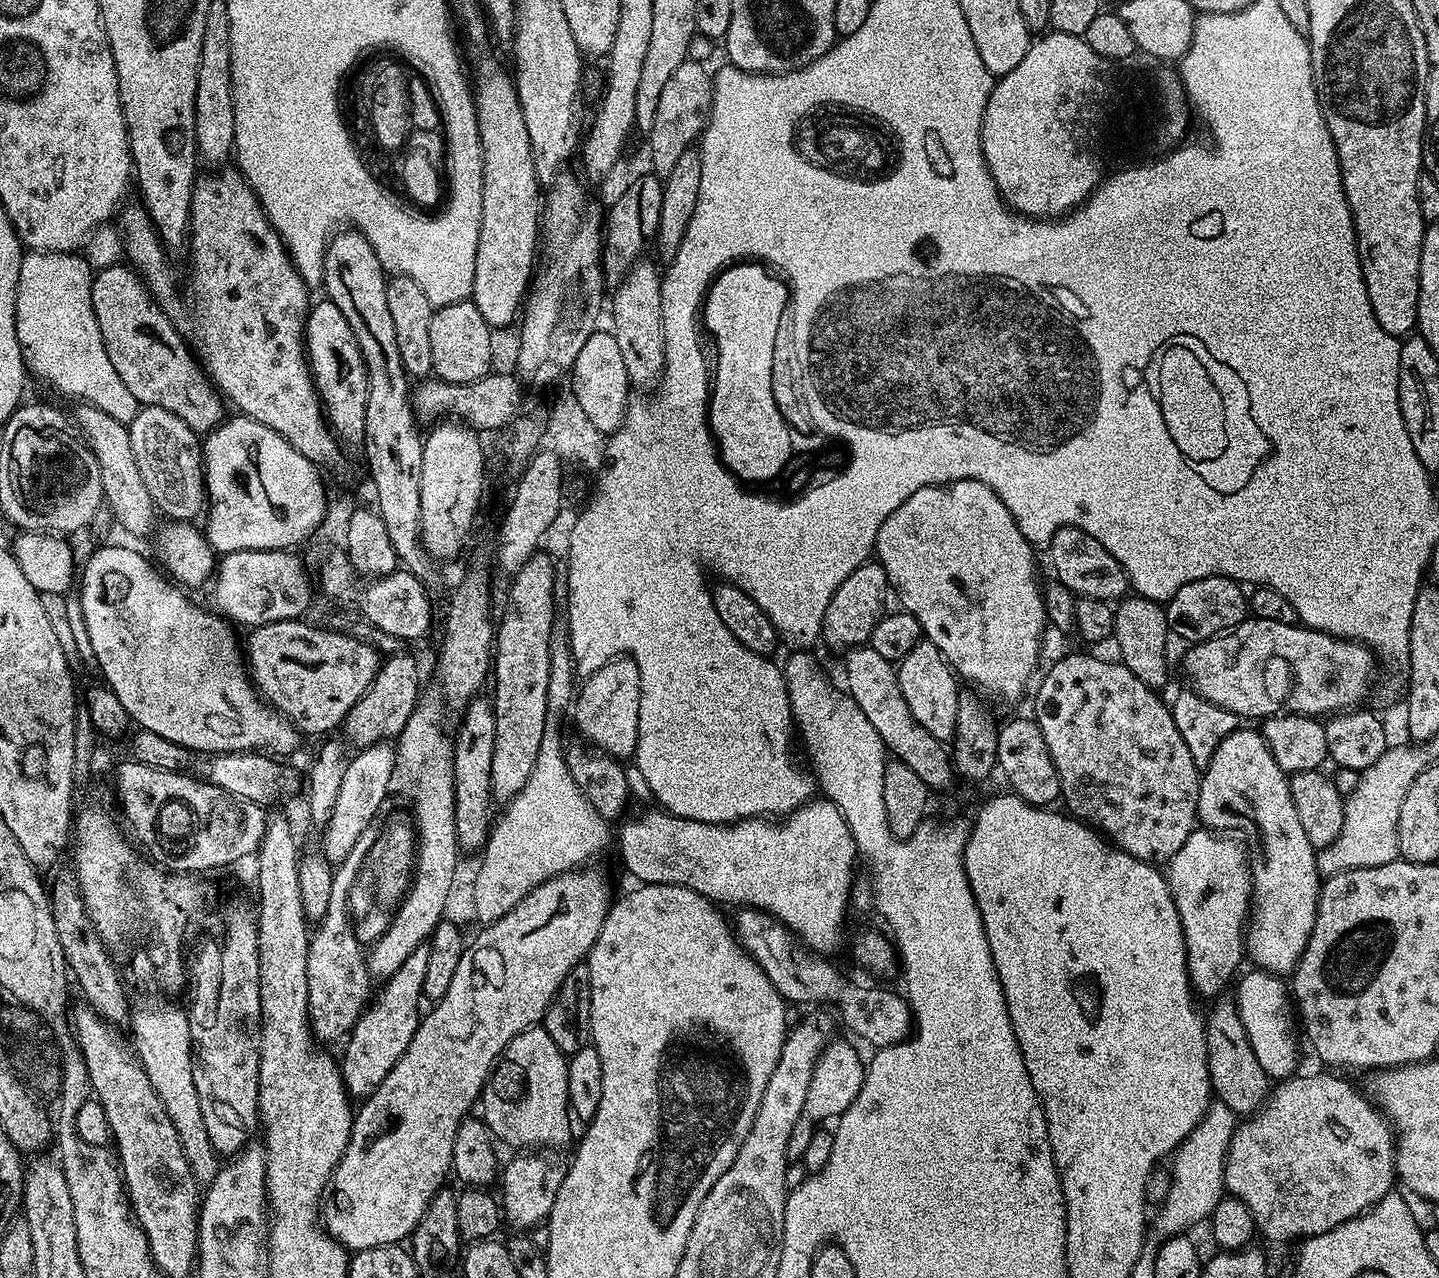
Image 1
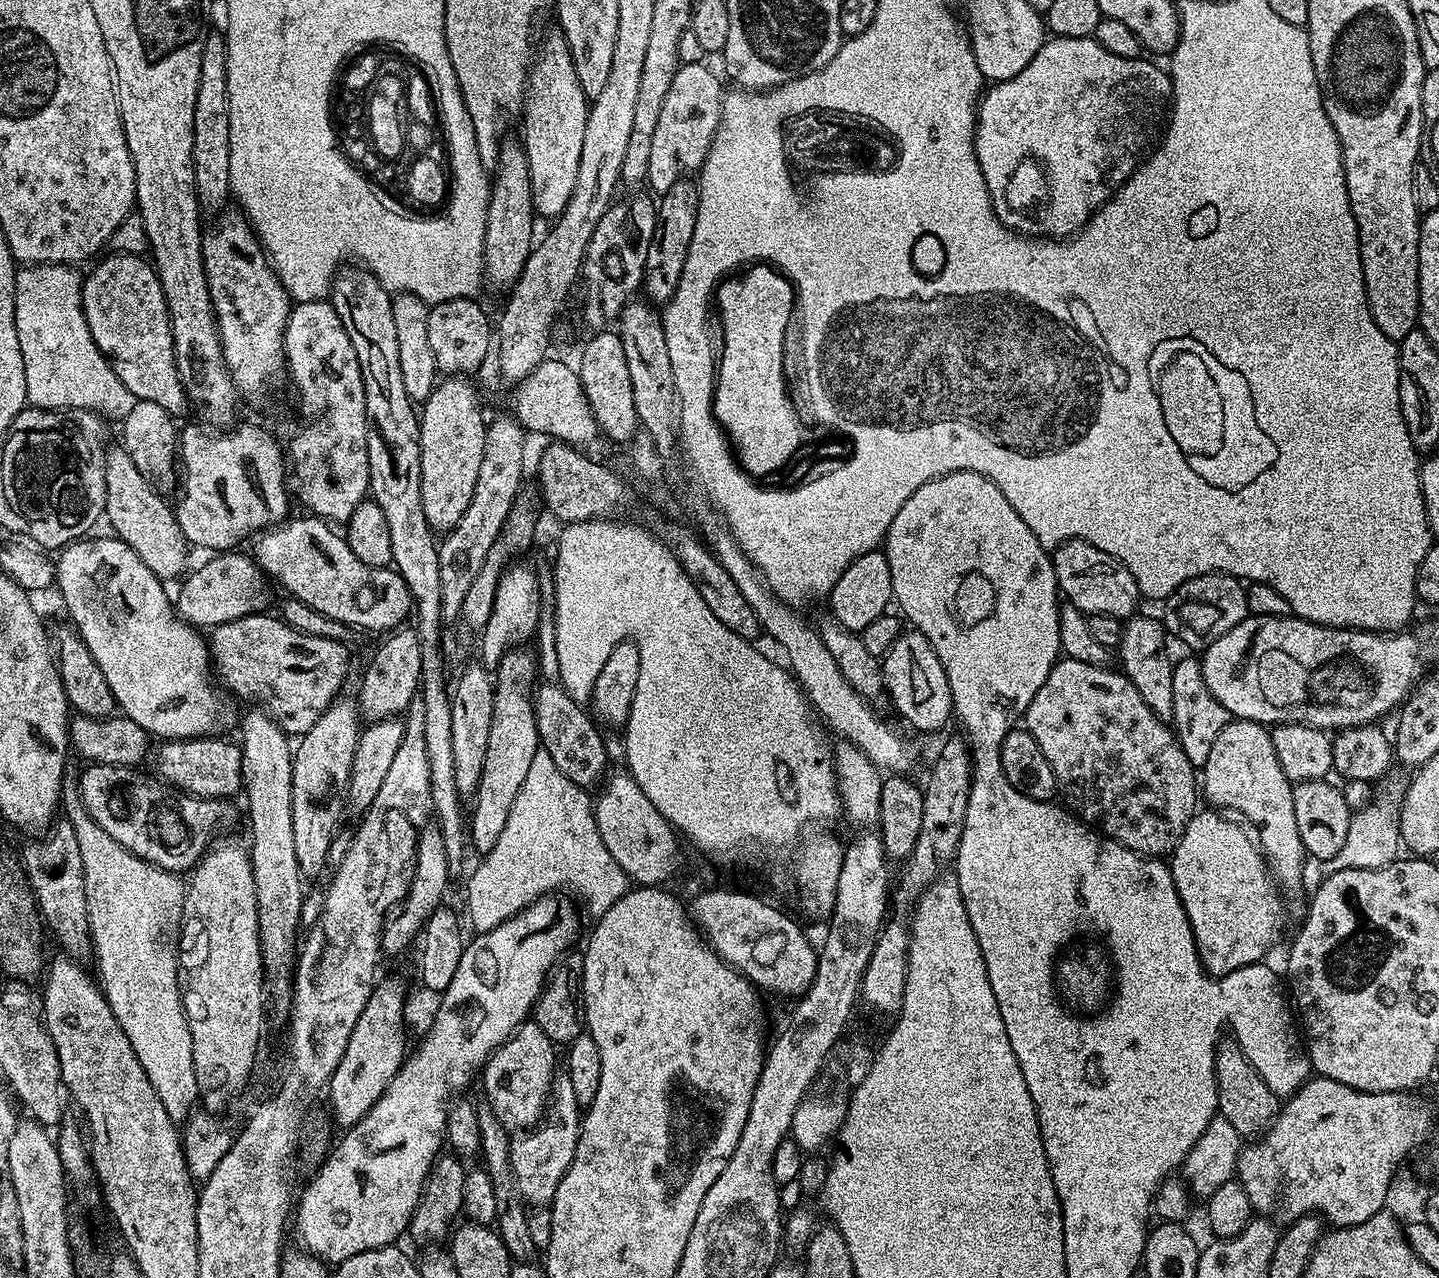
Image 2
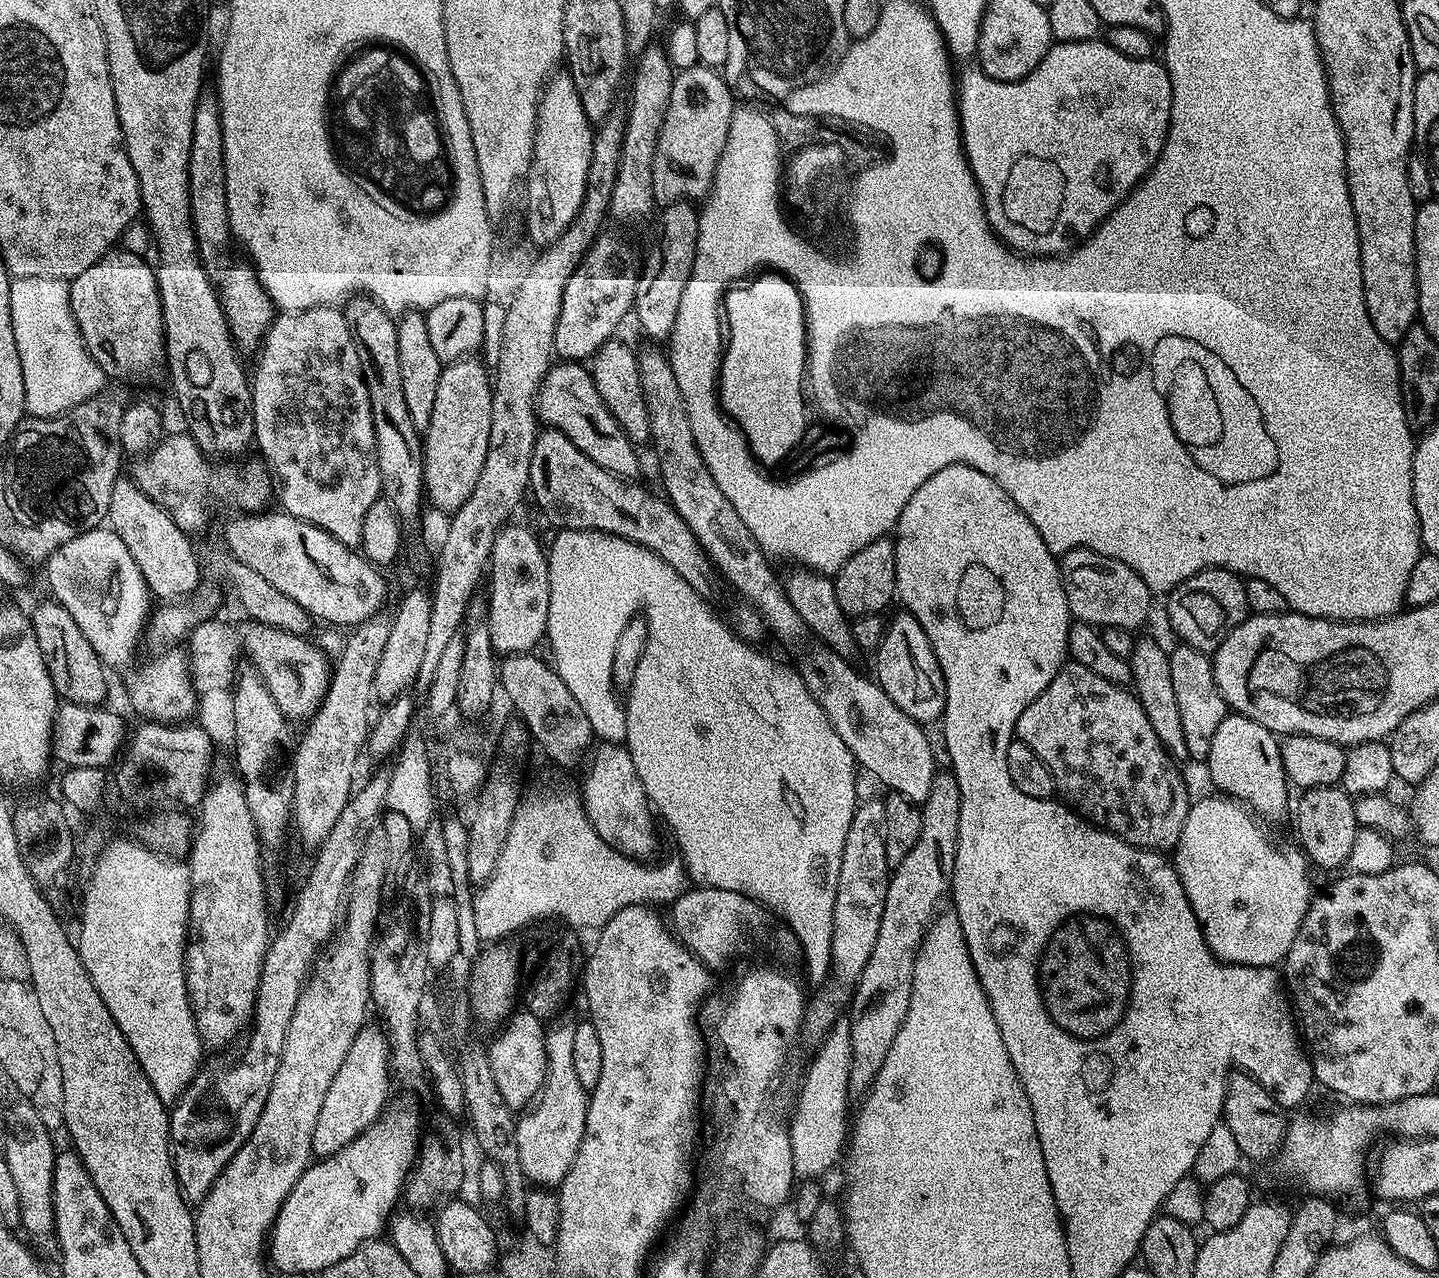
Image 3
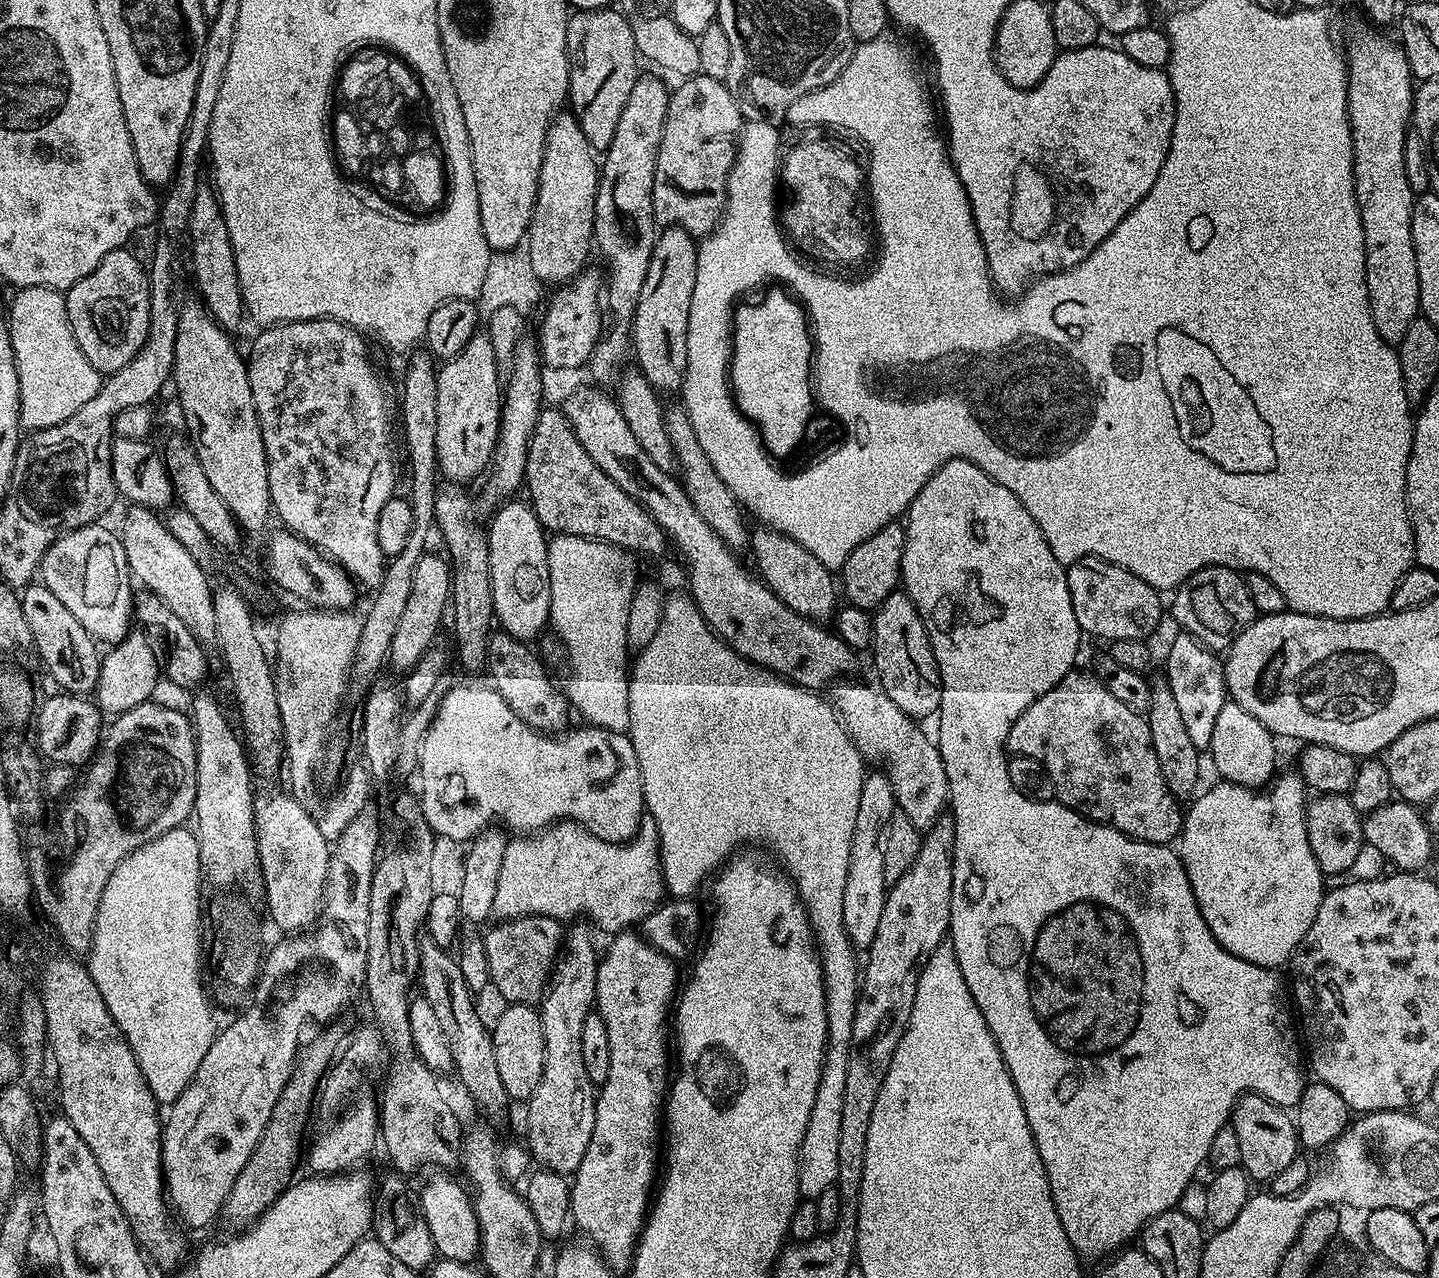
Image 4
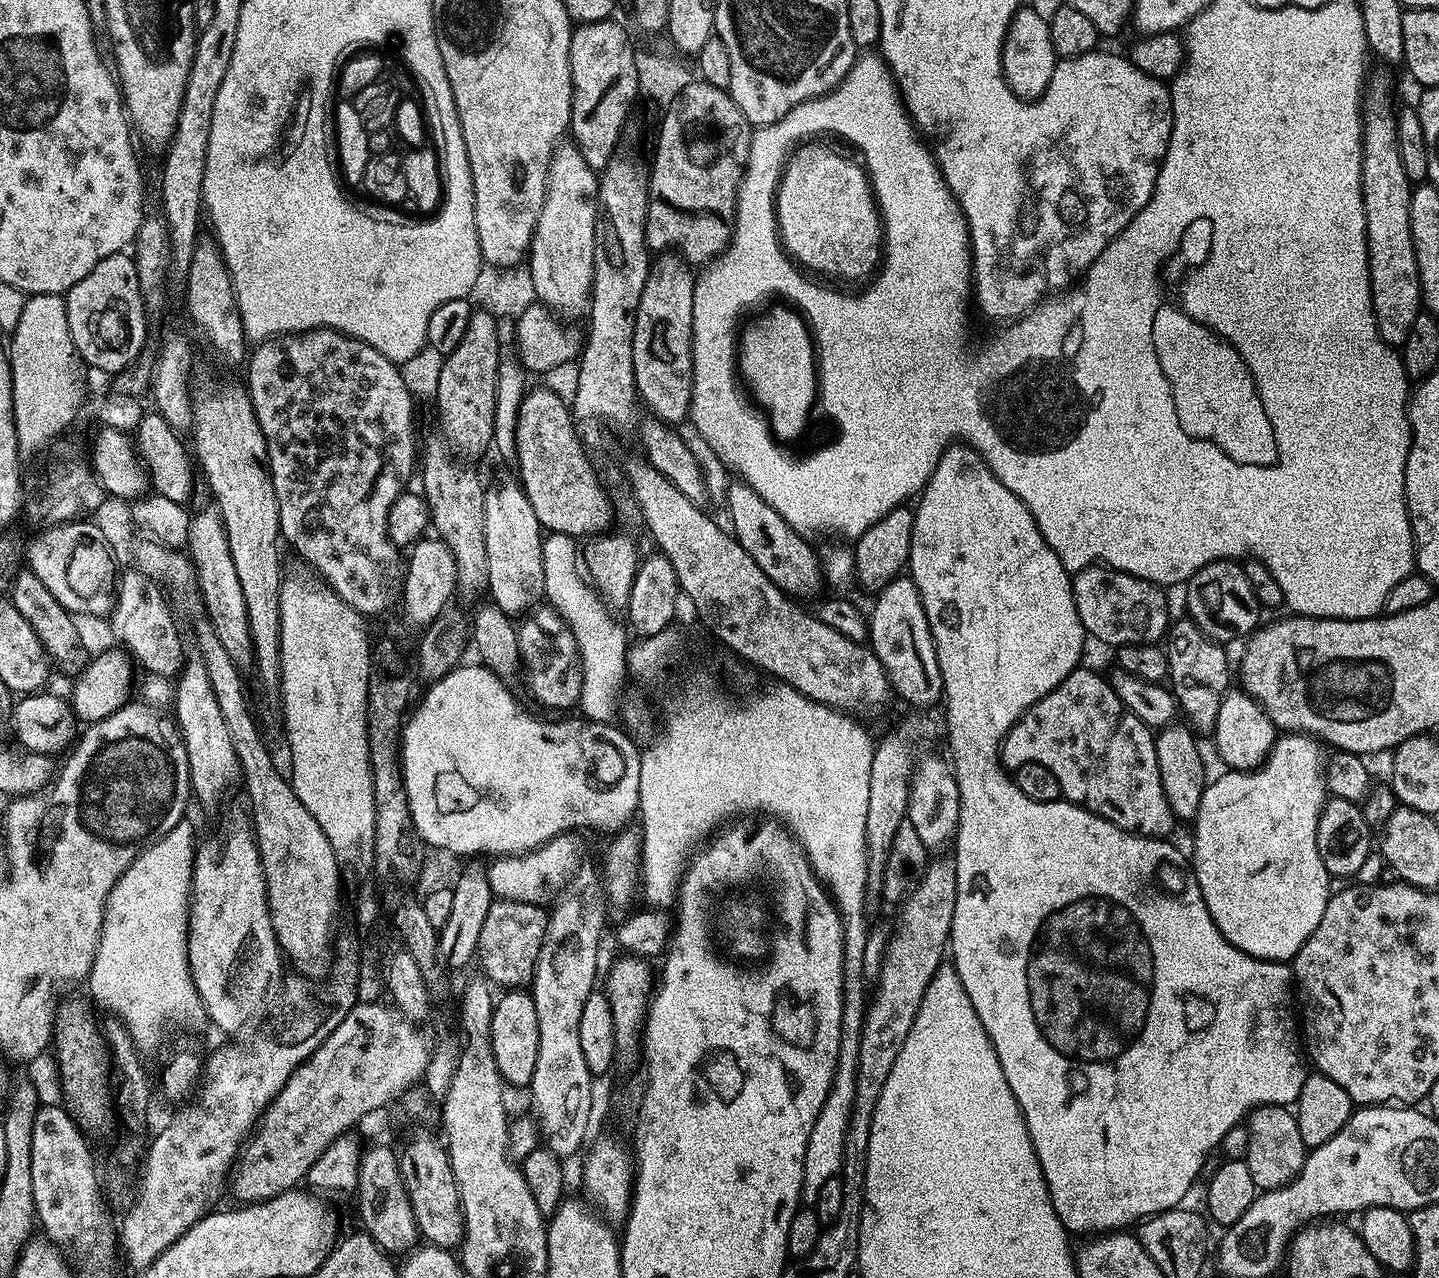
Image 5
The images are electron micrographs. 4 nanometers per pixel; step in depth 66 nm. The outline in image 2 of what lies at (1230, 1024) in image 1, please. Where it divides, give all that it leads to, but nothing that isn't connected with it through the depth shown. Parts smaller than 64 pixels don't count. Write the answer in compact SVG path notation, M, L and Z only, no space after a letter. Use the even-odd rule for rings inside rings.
M1224 1038L1216 1045L1216 1085L1218 1086L1219 1115L1224 1116L1226 1122L1234 1126L1234 1130L1238 1130L1241 1138L1259 1137L1271 1126L1282 1107L1281 1101L1270 1090L1270 1086L1265 1082L1256 1066L1248 1061L1244 1049L1236 1043L1235 1039Z

